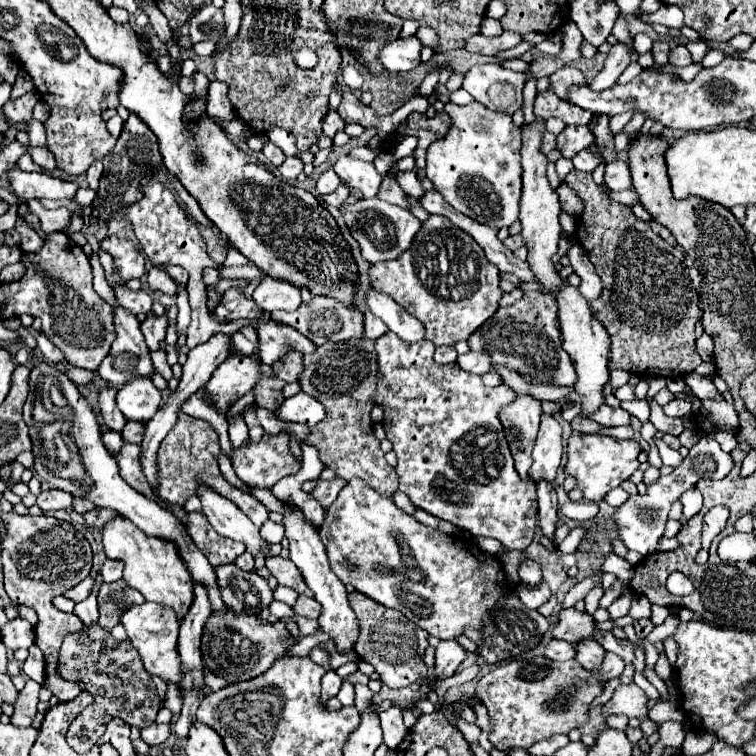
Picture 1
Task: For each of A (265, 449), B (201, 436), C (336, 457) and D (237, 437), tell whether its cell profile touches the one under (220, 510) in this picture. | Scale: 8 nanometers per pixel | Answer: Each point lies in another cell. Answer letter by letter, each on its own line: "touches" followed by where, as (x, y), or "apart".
A: apart
B: touches (231, 502)
C: apart
D: apart

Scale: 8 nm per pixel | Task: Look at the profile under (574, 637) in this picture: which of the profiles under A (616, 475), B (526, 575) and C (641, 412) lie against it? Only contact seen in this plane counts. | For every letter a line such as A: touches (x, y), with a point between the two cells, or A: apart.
A: apart
B: apart
C: apart

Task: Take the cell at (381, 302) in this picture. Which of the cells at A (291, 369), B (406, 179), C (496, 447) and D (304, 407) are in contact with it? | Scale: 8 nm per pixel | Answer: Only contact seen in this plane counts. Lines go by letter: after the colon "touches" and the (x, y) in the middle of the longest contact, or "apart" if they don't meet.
A: apart
B: apart
C: touches (404, 340)
D: apart

